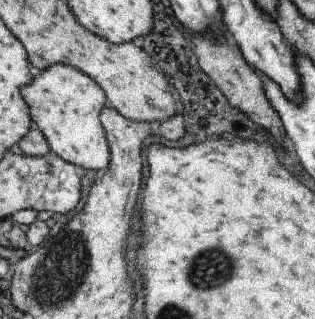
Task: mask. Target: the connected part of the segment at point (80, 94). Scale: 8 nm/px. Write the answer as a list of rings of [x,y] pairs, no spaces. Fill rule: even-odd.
[[[57,63],[21,86],[21,98],[26,102],[30,120],[45,137],[51,151],[79,171],[95,169],[101,172],[108,165],[108,144],[98,119],[99,111],[107,106],[101,87],[86,74],[72,66]]]

